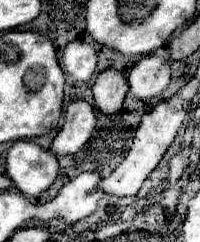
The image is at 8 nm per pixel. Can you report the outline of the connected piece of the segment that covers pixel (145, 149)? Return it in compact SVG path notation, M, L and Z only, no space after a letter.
M161 101L159 105L155 105L147 115L143 115L143 119L137 127L133 145L131 145L127 157L123 159L123 163L111 175L101 179L101 191L107 195L115 195L115 197L137 195L143 181L159 165L161 157L165 155L165 151L177 137L177 131L181 129L181 125L183 125L183 107L167 107L167 101Z

